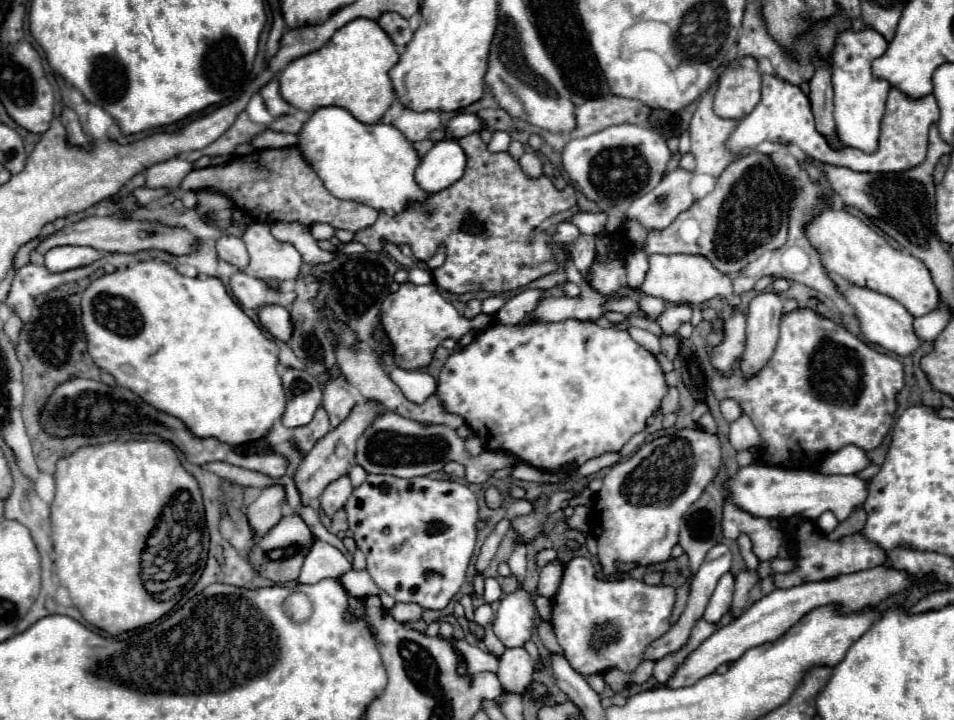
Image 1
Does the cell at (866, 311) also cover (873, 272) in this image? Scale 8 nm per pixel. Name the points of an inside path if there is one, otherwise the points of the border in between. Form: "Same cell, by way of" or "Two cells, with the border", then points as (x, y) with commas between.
Two cells, with the border (835, 279), (854, 283), (855, 286), (867, 287), (869, 290), (889, 296), (889, 298), (900, 302), (914, 318)

